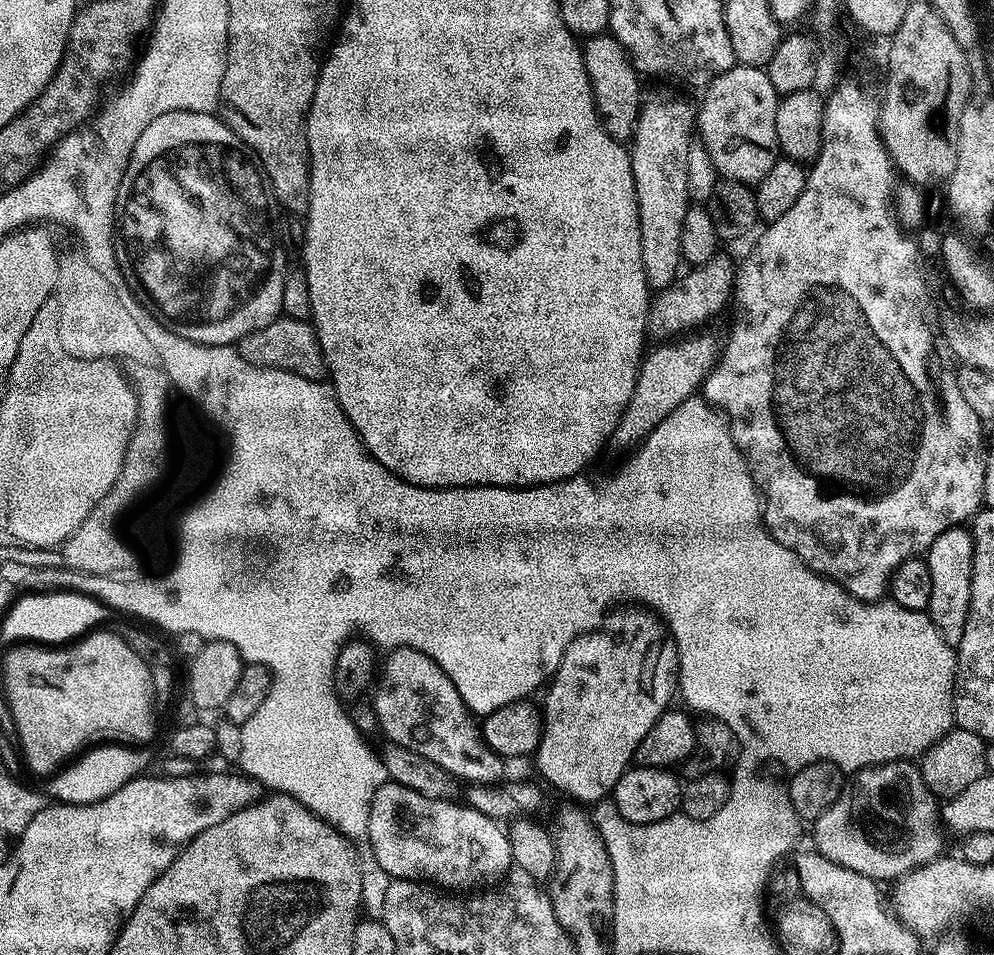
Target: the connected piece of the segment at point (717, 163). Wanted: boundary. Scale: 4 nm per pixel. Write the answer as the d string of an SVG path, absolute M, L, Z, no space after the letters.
M737 63L736 67L715 76L708 83L703 96L704 101L700 108L698 104L698 138L703 141L717 173L725 180L740 180L744 184L755 186L762 178L766 178L770 166L774 166L780 152L774 126L778 93L774 90L767 71Z

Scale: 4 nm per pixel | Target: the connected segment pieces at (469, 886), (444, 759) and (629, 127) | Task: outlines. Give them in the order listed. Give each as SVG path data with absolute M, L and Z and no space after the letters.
M393 782L384 783L370 802L368 827L368 845L374 850L378 866L395 879L427 882L441 890L484 890L499 885L514 868L507 831L467 803L458 803L455 799L428 798Z
M410 647L395 648L388 658L383 659L378 681L372 696L372 705L379 720L379 731L384 732L389 743L406 747L428 758L458 781L477 787L493 787L501 785L506 779L507 761L490 750L483 743L479 727L474 724L475 719L462 702L457 687L448 675L428 656Z
M611 34L587 37L583 41L584 65L590 78L590 86L596 102L596 110L600 113L600 125L610 134L610 138L621 142L631 141L640 123L640 83L642 77L632 65L628 51Z

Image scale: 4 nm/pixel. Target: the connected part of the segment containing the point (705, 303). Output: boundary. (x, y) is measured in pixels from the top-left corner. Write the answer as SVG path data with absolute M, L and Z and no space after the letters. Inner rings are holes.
M721 250L710 258L710 262L689 267L677 279L675 284L669 288L657 291L650 304L650 324L653 329L664 334L680 334L685 330L692 330L705 325L710 316L716 315L722 308L726 307L734 296L734 285L736 282L737 265ZM685 275L685 276L684 276Z

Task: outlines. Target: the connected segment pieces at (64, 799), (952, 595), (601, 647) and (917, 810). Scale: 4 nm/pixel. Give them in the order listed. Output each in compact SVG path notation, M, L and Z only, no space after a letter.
M100 744L96 747L89 749L90 752L85 751L49 779L48 790L52 796L49 794L49 797L53 801L65 804L92 804L104 800L120 789L126 781L136 779L149 769L147 766L152 758L149 749L126 744Z
M967 527L947 528L927 550L926 563L930 570L930 602L928 617L934 622L938 634L947 644L958 646L966 630L966 618L970 610L970 590L972 589L972 563L974 562L974 542Z
M620 610L615 613L616 617L609 619L606 626L599 630L588 633L587 636L579 636L574 638L574 642L570 642L570 646L566 646L566 650L562 654L562 662L558 666L558 670L552 675L550 683L547 685L546 691L543 693L544 704L542 703L542 719L544 729L540 735L540 744L536 747L534 753L534 761L536 760L536 768L540 771L539 779L545 785L549 784L552 788L557 788L560 792L565 792L572 800L581 800L582 803L588 804L584 806L592 806L597 802L611 797L612 791L616 789L618 778L622 778L622 774L627 772L630 765L635 761L636 751L642 742L642 738L646 738L646 734L650 734L650 726L654 726L654 722L658 722L658 718L666 711L674 700L674 693L678 688L678 665L676 662L676 645L672 643L669 633L666 631L663 623L655 615L646 610L636 610L640 612L628 612L632 610Z
M895 760L889 764L863 768L861 772L855 773L845 783L838 802L834 802L826 814L819 816L811 828L812 836L816 839L815 851L830 862L877 882L895 882L908 872L940 859L945 851L941 805L937 796L926 786L919 767L907 760Z

